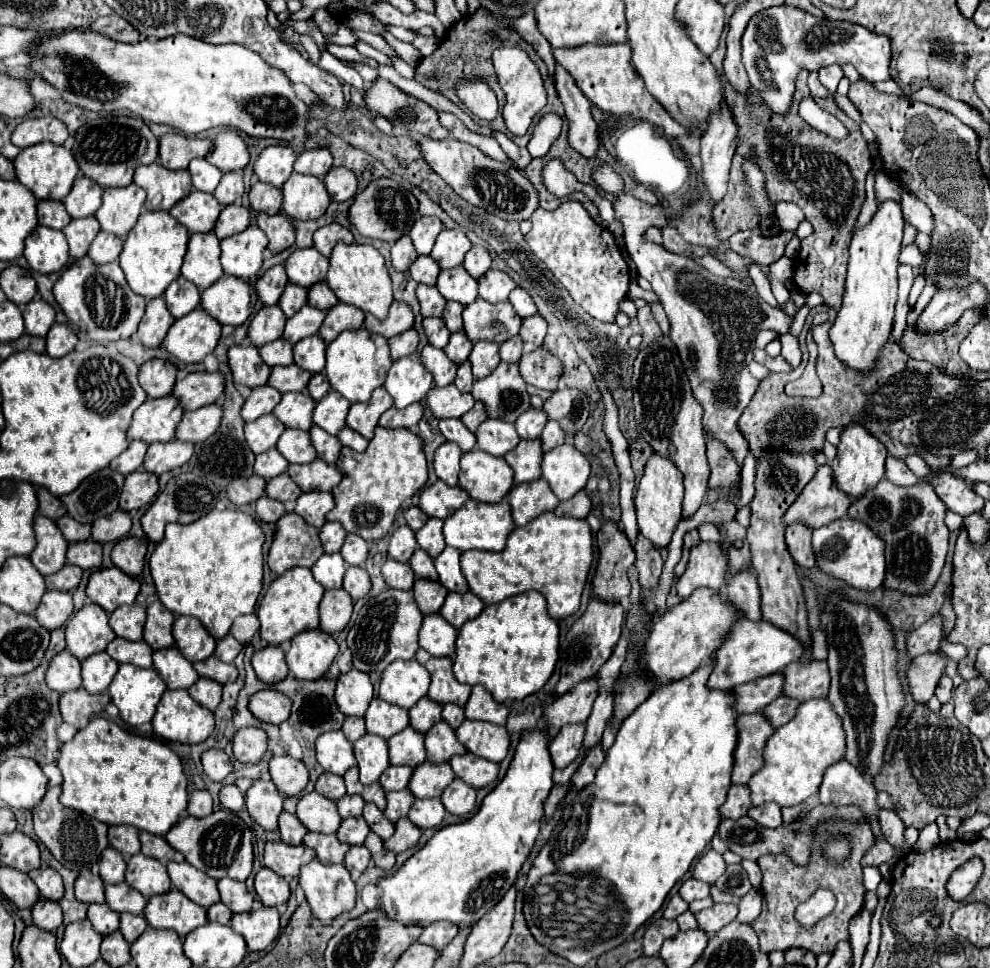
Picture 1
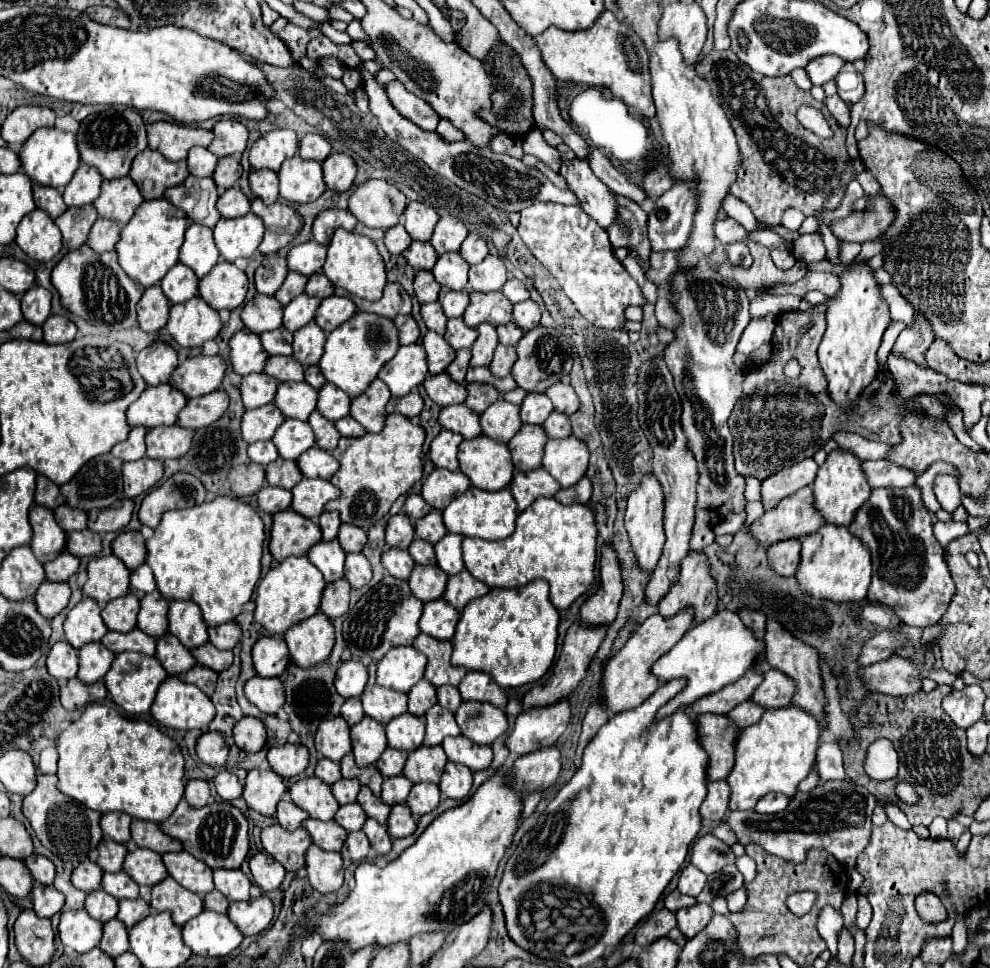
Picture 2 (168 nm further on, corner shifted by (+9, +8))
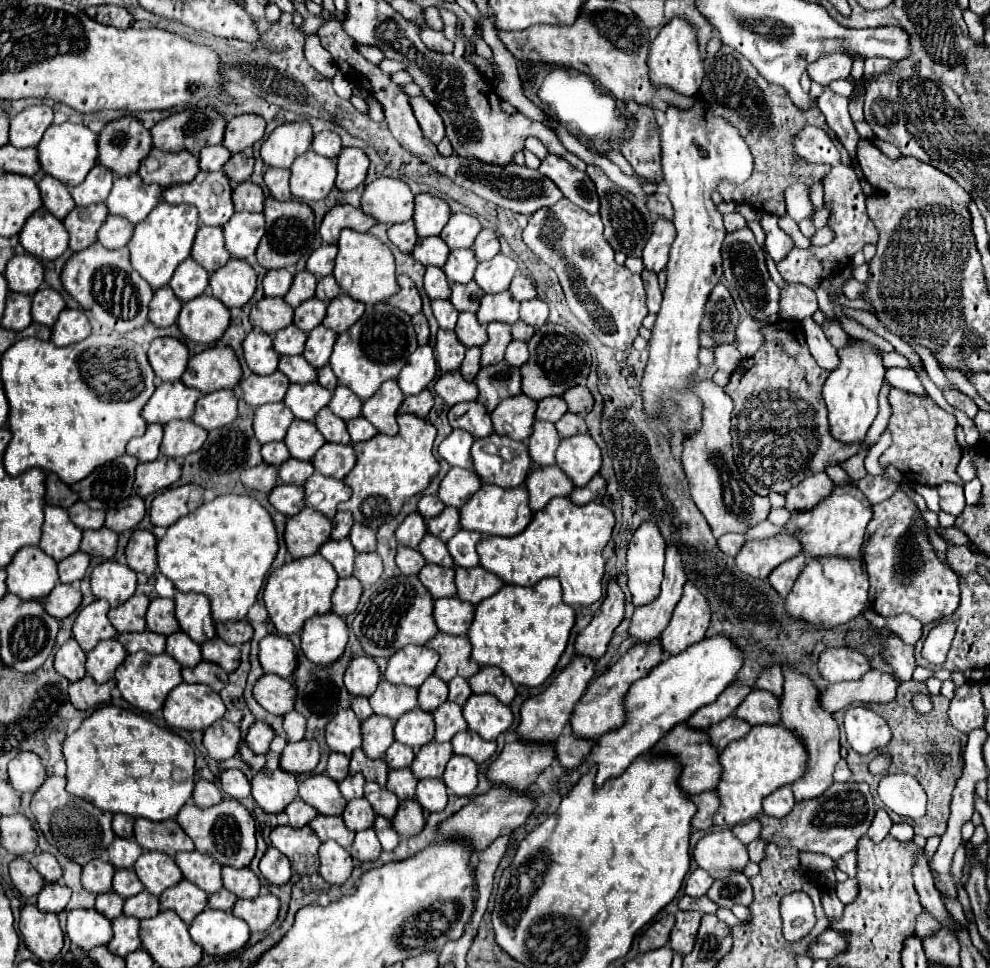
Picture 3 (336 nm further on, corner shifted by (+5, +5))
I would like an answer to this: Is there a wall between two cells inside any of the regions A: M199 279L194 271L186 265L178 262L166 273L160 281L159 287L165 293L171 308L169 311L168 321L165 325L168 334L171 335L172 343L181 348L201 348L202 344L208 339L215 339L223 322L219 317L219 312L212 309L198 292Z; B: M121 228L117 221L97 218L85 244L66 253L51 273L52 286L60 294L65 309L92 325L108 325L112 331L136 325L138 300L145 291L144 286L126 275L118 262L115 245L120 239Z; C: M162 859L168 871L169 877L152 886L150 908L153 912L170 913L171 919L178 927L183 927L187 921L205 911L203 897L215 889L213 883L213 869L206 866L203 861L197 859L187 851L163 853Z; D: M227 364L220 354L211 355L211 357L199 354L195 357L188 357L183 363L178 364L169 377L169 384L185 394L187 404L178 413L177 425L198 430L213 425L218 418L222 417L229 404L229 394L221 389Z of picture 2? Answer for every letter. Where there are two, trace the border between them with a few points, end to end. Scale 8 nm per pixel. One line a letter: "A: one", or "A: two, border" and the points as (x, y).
A: two, border (198, 294), (183, 302), (171, 304)
B: two, border (84, 244), (87, 244), (95, 252), (114, 251)
C: two, border (169, 877), (171, 876), (202, 898)
D: two, border (220, 389), (203, 394), (187, 399)

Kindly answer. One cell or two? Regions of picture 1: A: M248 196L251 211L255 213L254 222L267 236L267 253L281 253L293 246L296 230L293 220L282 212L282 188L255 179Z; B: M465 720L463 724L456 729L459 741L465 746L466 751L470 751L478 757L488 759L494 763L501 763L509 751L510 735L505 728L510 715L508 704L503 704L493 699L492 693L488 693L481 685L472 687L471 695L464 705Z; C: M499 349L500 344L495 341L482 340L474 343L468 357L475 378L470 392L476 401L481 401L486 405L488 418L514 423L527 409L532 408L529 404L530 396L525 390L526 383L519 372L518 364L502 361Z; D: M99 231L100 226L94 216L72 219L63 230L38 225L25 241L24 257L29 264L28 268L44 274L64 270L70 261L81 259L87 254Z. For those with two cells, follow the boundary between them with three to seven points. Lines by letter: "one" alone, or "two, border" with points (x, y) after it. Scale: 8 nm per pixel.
A: two, border (281, 212), (268, 214), (264, 211), (258, 211), (255, 213)
B: two, border (466, 718), (487, 720), (504, 726)
C: two, border (501, 359), (489, 374), (481, 378), (475, 378)
D: two, border (63, 230), (62, 233), (66, 239), (68, 255), (71, 260)

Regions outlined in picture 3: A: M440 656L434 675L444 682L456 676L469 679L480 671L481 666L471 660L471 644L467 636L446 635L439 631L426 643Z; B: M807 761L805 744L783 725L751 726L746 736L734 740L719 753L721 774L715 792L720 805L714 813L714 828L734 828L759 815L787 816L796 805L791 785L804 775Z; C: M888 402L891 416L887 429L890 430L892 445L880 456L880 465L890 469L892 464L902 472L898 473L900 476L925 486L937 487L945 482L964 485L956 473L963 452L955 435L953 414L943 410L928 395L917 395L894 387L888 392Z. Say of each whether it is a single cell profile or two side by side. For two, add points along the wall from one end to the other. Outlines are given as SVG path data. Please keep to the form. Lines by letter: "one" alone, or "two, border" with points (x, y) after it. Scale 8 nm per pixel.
A: one
B: two, border (790, 785), (780, 786), (762, 801), (763, 814)
C: one

